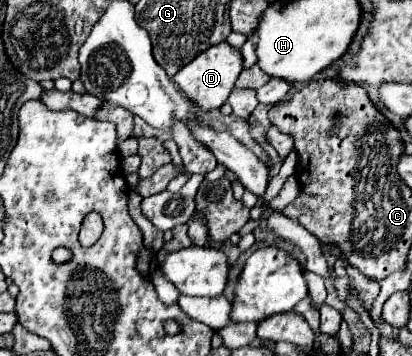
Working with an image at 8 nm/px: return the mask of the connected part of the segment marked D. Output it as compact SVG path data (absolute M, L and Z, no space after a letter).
M220 43L212 45L212 49L206 49L184 69L180 69L180 73L174 75L174 83L202 111L214 111L226 103L240 73L242 73L242 55L236 49L232 49L228 43Z

